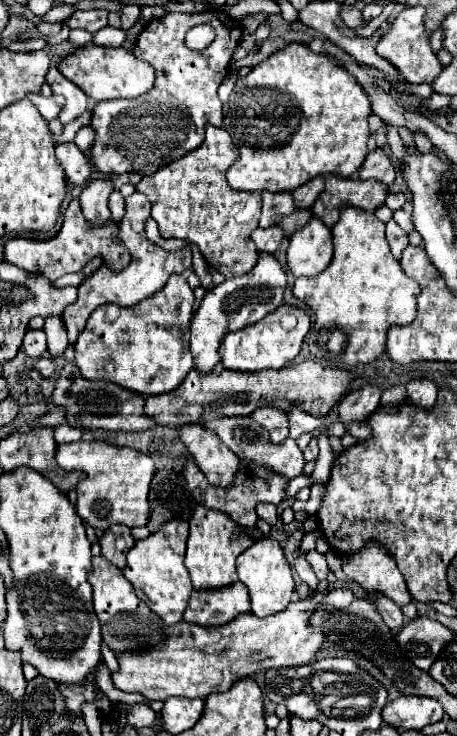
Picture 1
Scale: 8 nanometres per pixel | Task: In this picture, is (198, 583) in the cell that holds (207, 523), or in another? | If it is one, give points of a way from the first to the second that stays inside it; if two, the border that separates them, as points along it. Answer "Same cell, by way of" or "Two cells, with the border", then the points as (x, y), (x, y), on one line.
Same cell, by way of (208, 564)

